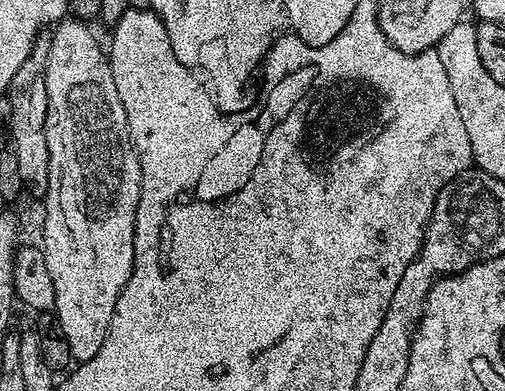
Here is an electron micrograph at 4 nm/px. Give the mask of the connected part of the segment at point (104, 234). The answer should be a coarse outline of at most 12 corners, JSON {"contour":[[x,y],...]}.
{"contour":[[51,33],[42,251],[73,361],[134,266],[140,157],[109,53]]}

